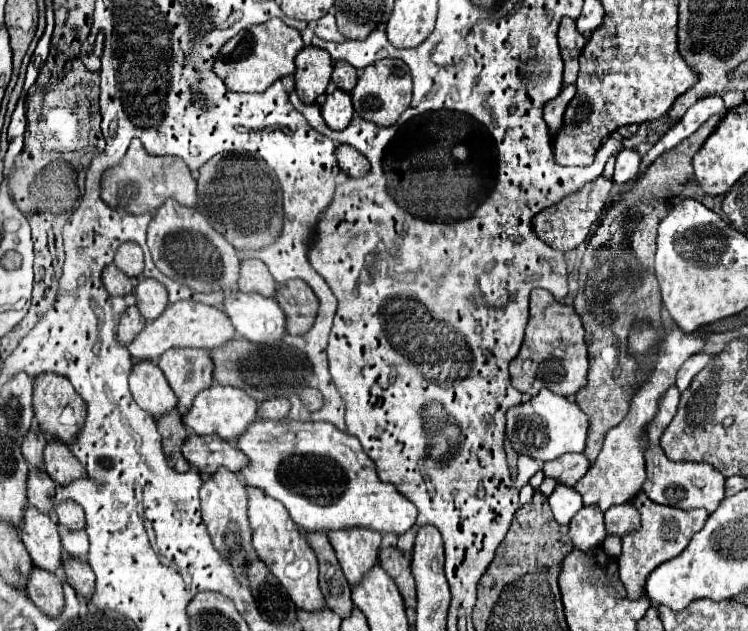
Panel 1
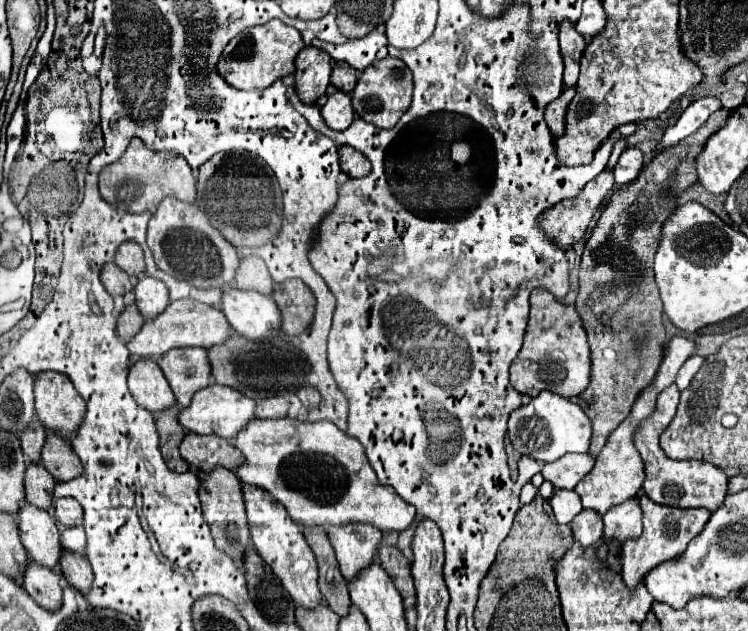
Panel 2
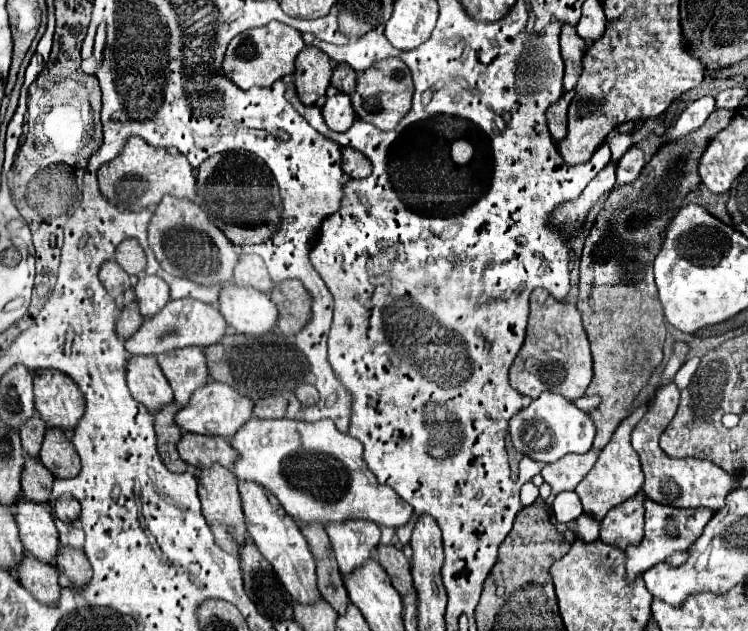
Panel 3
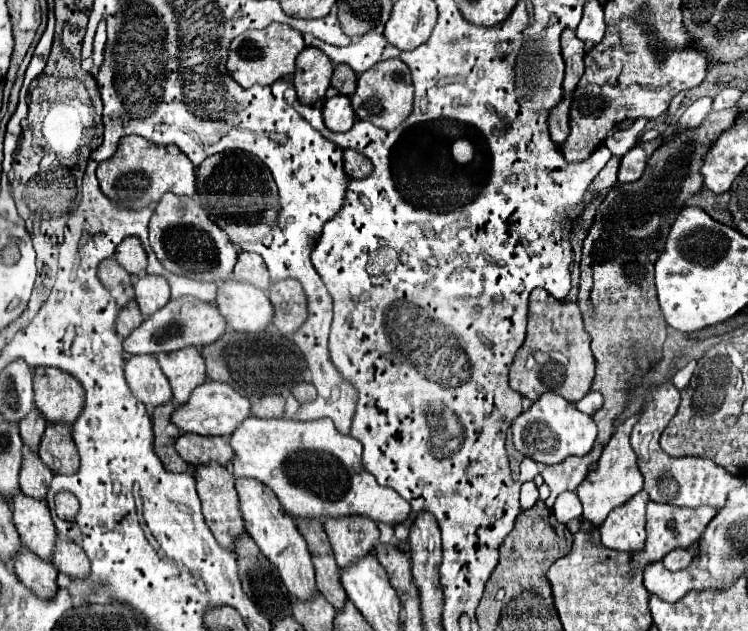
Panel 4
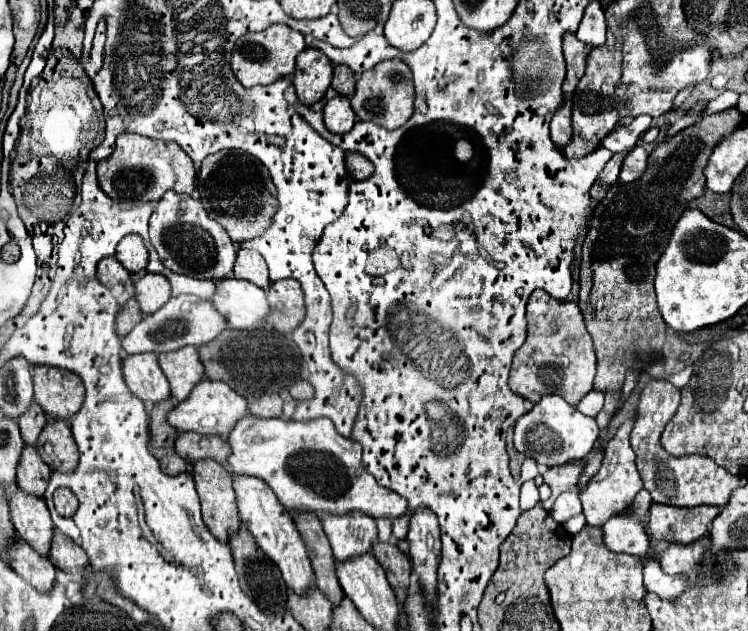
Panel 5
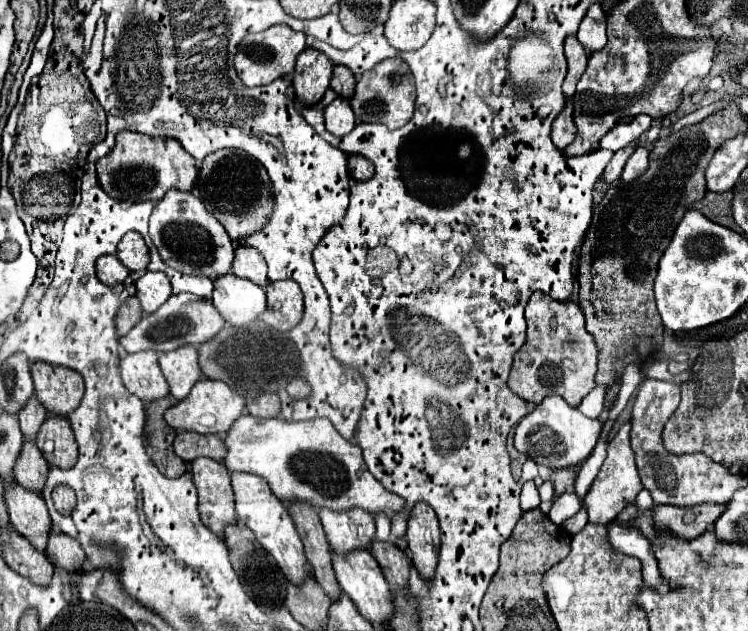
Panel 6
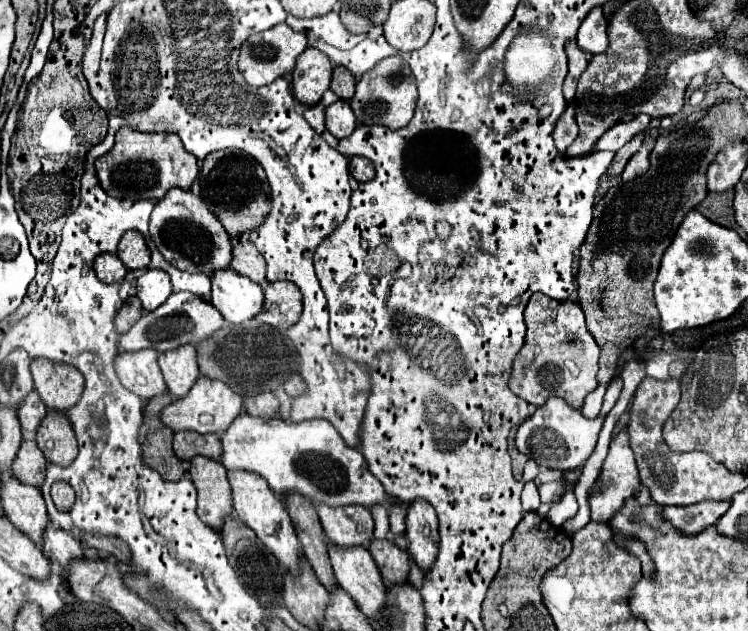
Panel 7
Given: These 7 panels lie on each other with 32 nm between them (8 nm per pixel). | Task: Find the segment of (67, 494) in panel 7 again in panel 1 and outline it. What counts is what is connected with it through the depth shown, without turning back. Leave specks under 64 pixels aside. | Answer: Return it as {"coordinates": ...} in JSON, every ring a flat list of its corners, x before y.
{"coordinates":[[62,500,56,504,56,516,58,522,64,524,68,530,80,530,84,528,84,512,82,506,74,500]]}

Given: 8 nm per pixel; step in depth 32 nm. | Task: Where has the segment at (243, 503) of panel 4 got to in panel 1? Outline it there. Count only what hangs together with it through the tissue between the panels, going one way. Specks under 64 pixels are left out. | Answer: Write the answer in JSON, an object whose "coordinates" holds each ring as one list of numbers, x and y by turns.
{"coordinates":[[248,486,248,520,252,528,252,544,256,554,260,556,262,562,266,562,272,574,276,574,280,584,290,594,292,602,308,612,320,610,324,606,324,598,318,588,318,560,310,550,302,530,294,526,284,506,270,498,268,494,264,494,262,490]]}

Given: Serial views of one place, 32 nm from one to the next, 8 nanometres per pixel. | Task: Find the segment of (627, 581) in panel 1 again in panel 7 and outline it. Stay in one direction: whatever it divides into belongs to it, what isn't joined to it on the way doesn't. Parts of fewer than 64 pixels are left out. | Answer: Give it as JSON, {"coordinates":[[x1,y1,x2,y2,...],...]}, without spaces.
{"coordinates":[[704,500,690,506,666,506,662,508,662,518,672,522,684,534,696,534,706,526,718,522,718,518,730,508,732,500]]}

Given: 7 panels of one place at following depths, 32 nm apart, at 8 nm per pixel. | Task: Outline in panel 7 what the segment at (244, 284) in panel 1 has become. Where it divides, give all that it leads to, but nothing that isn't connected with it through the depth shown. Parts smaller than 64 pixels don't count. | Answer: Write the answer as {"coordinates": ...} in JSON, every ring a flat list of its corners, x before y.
{"coordinates":[[234,240,230,268,242,276,248,276,250,280,262,286,266,284,266,262,264,262,264,256,258,252,258,248,254,248,252,242]]}

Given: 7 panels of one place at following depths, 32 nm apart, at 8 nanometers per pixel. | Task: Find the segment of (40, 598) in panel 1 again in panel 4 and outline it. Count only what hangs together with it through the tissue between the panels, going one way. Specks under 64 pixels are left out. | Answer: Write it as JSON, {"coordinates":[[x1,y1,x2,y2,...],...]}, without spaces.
{"coordinates":[[22,546,12,558,12,566,14,566,14,572,18,574,18,578,28,588,36,590,36,594,40,594,40,598,54,596,58,572,52,566,52,562,38,558,36,554,32,554,32,550]]}

